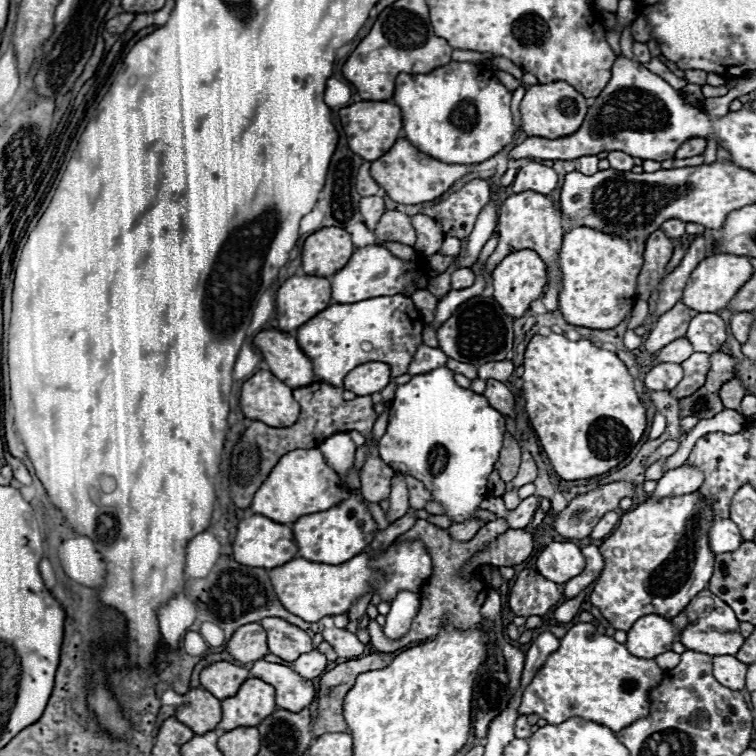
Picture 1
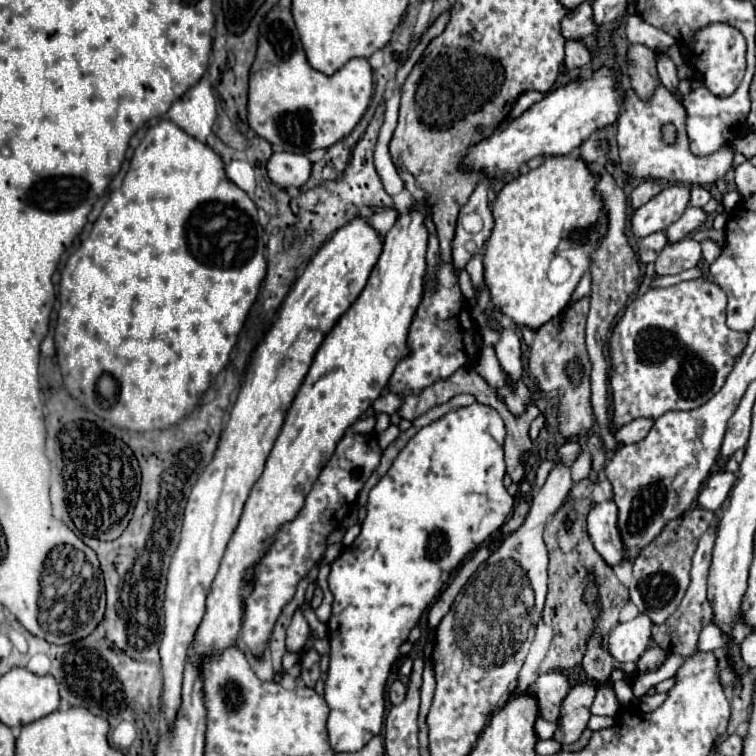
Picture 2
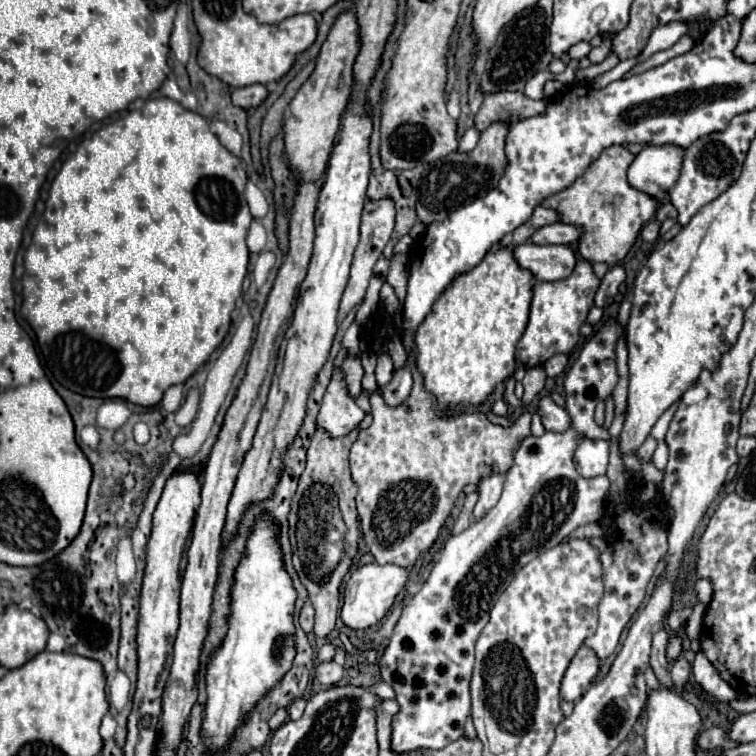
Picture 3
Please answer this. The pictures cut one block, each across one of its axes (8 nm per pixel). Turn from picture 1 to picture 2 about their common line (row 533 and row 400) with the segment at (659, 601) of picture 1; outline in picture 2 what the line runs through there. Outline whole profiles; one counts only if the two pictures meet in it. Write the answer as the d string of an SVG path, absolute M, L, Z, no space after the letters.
M698 278L668 288L650 288L644 296L636 296L626 306L610 338L612 430L640 416L656 420L670 410L694 410L706 404L724 386L746 340L746 332L736 332L726 326L726 294L710 280Z

